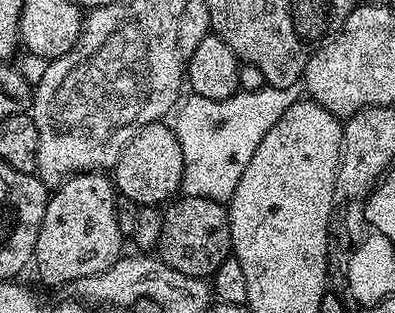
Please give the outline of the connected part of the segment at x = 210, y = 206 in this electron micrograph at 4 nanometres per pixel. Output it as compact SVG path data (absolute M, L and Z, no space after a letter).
M180 196L167 209L163 211L158 256L163 262L170 264L170 268L178 268L178 272L186 272L186 276L211 279L212 274L218 272L222 260L226 260L232 254L227 205L214 200Z

